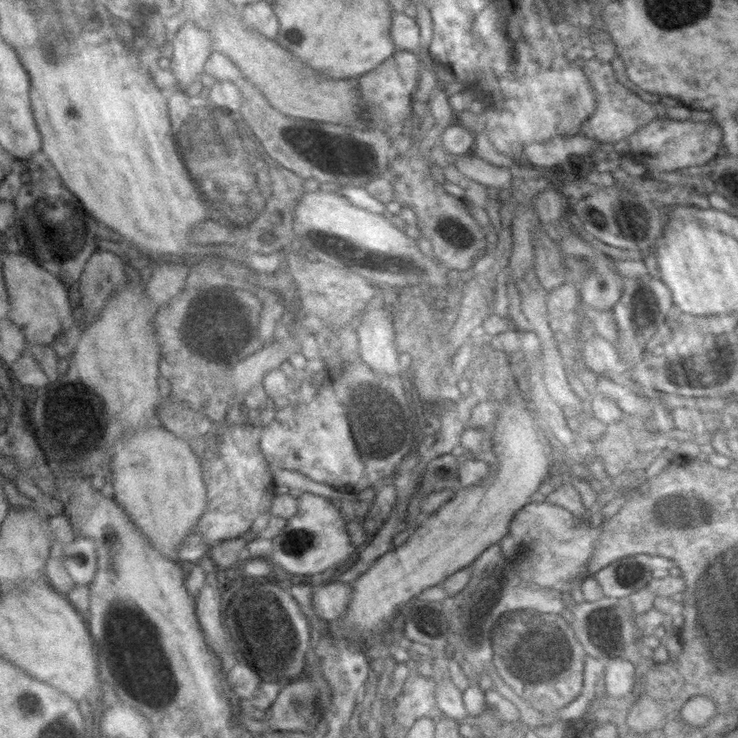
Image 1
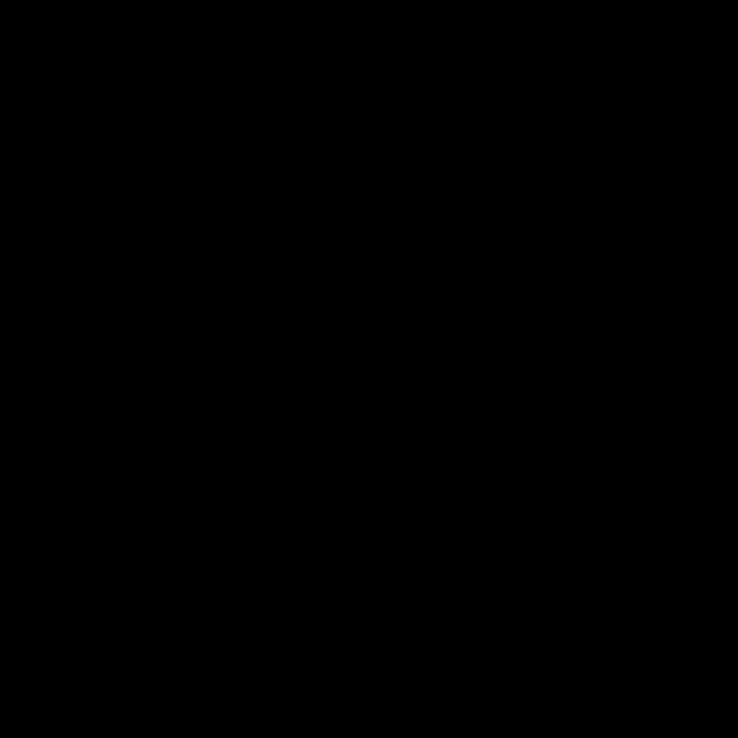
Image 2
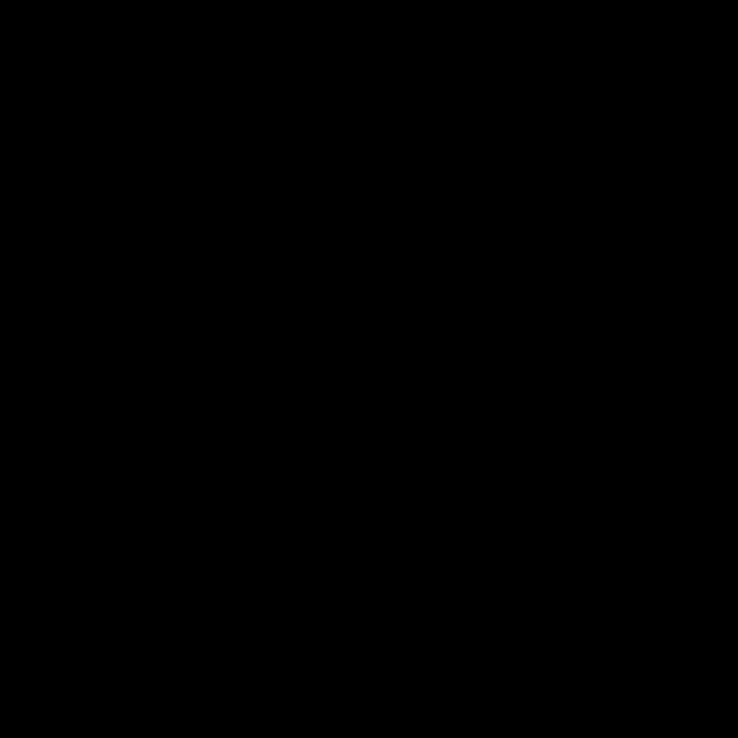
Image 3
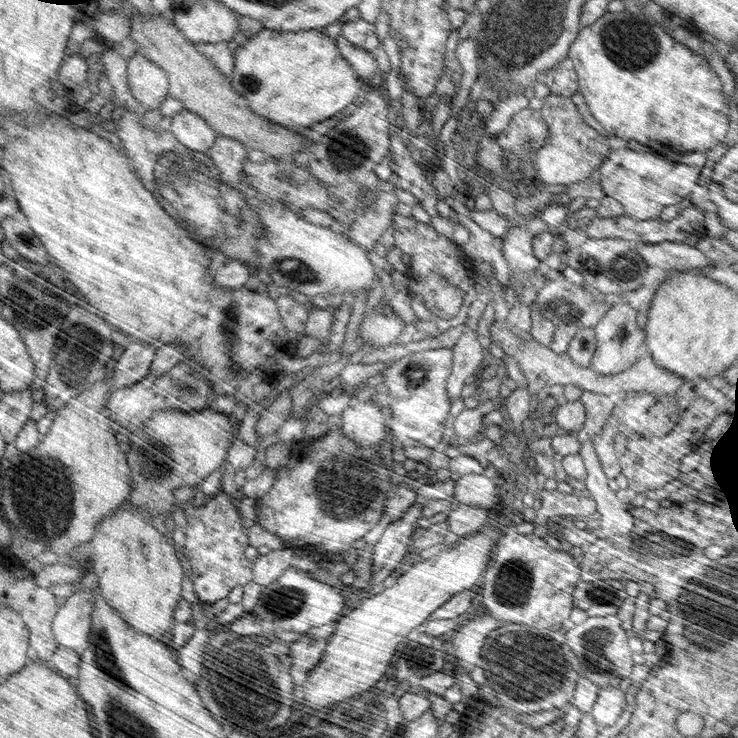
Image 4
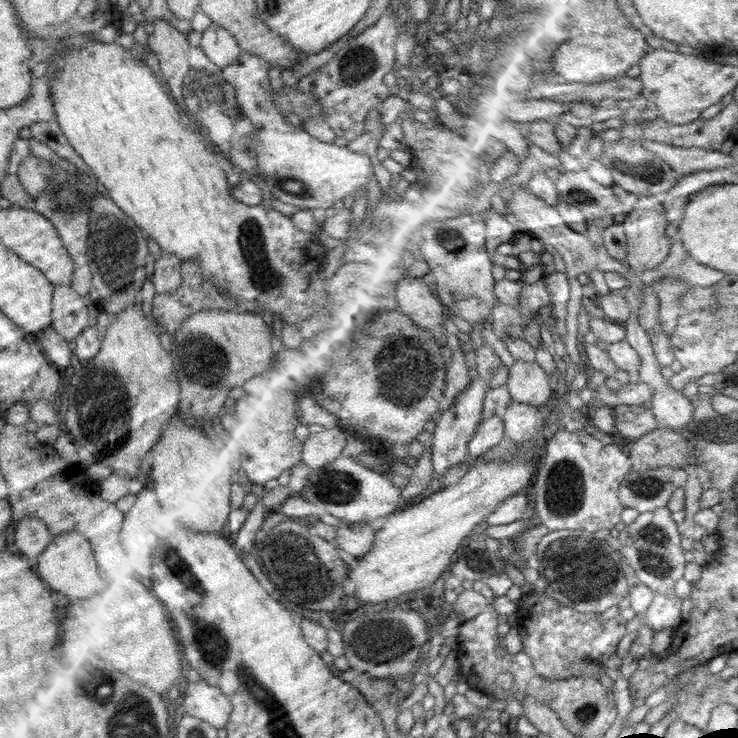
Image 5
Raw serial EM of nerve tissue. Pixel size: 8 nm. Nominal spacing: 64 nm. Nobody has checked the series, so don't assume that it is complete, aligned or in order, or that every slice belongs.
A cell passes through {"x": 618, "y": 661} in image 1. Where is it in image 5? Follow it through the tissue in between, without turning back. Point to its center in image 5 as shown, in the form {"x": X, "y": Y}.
{"x": 665, "y": 613}

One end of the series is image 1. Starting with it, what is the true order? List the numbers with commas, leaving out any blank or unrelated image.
1, 4, 5

